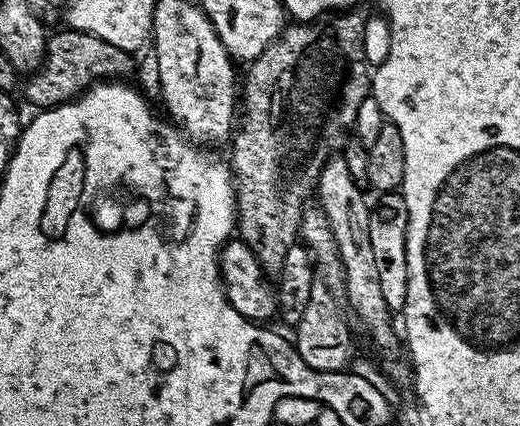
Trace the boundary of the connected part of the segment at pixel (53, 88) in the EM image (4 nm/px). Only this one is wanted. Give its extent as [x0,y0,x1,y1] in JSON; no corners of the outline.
[22,31,132,110]

